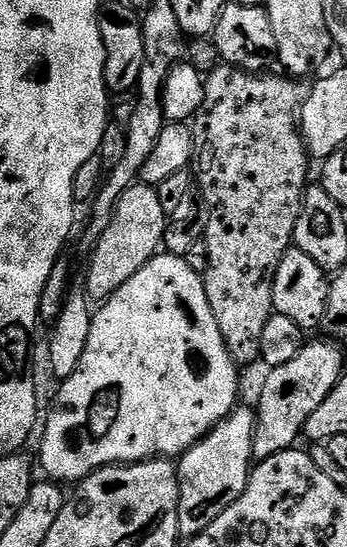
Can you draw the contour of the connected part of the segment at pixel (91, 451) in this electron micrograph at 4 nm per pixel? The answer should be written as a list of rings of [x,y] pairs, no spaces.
[[[156,255],[100,307],[103,308],[91,317],[89,342],[85,344],[81,365],[58,384],[56,407],[48,415],[46,412],[42,424],[39,463],[51,481],[75,485],[100,467],[178,457],[209,434],[240,402],[240,368],[225,349],[217,317],[209,309],[203,276],[189,269],[184,256]]]

